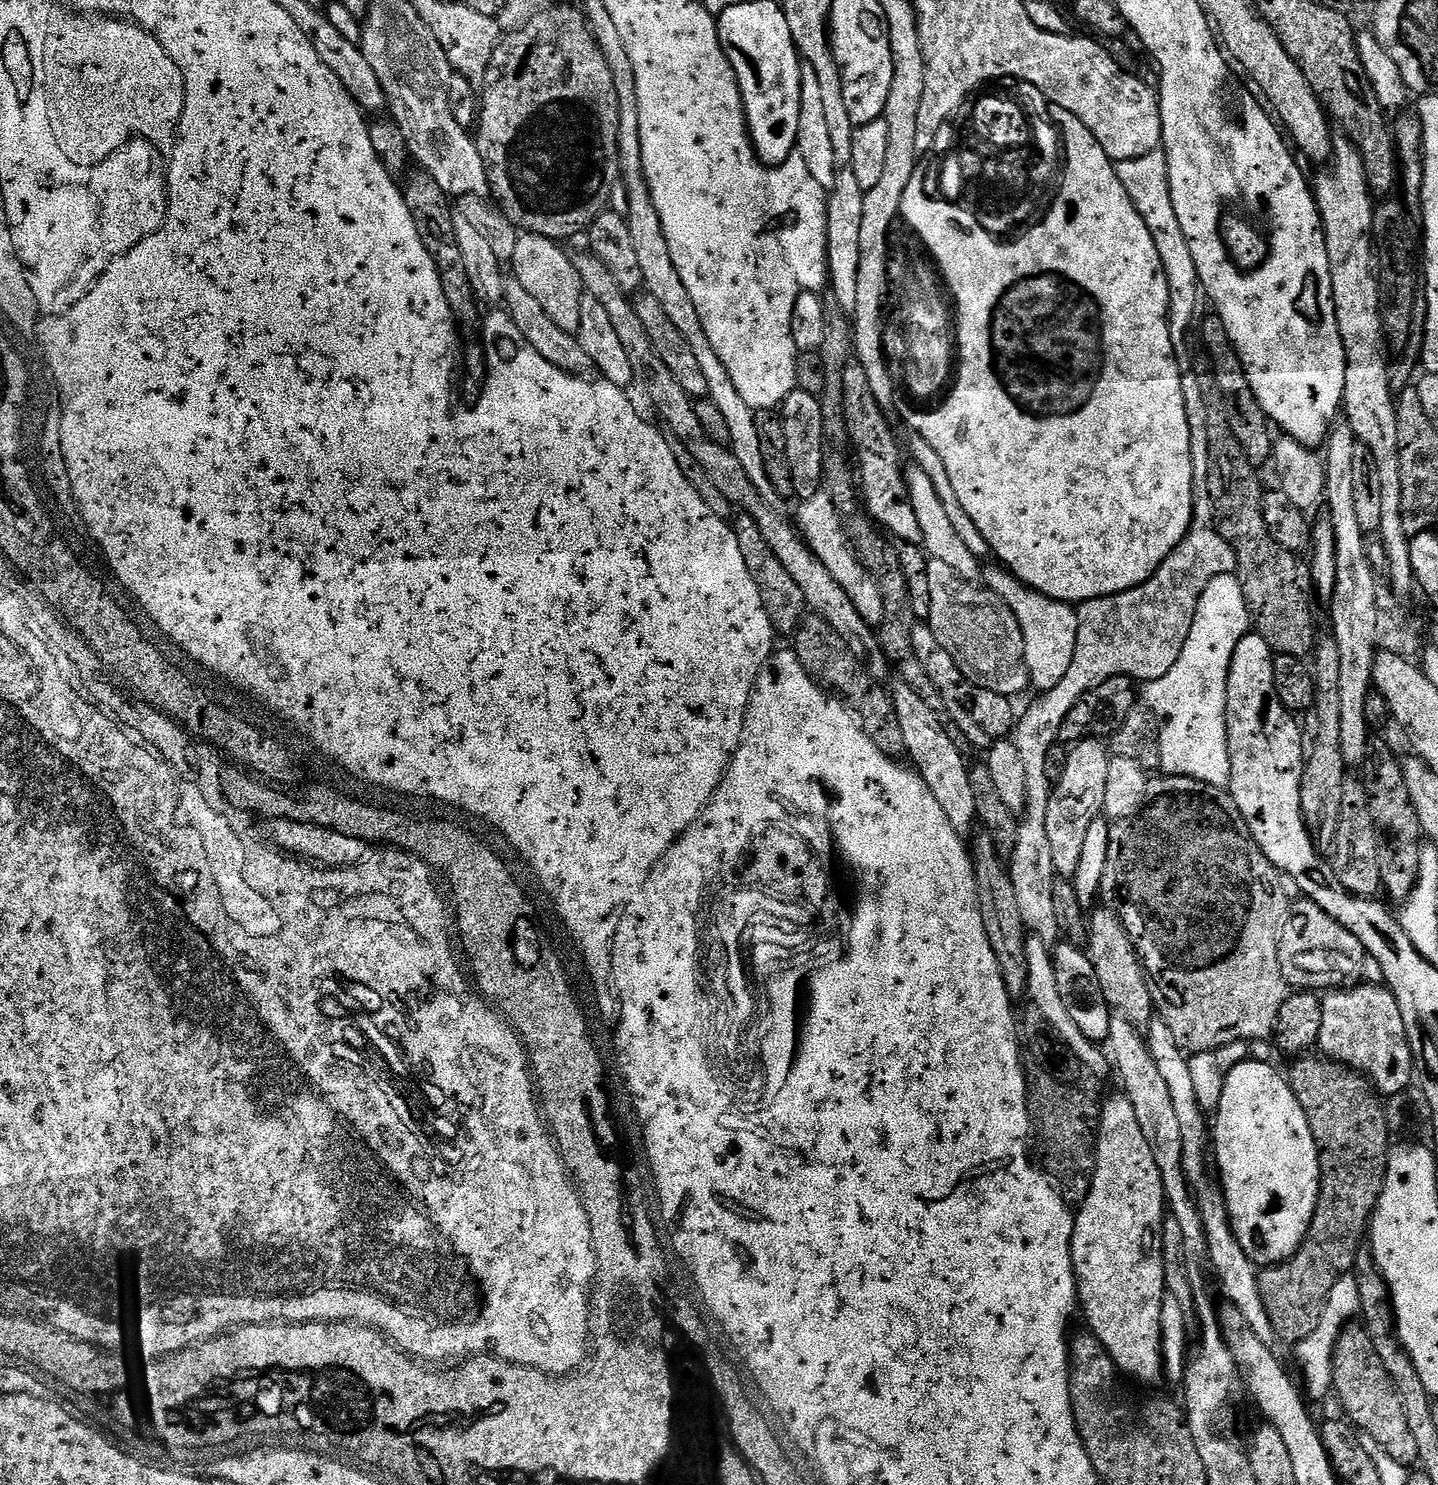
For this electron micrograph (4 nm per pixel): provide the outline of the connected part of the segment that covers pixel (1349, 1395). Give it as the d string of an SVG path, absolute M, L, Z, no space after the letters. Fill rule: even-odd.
M1363 1326L1354 1327L1344 1329L1333 1350L1331 1387L1336 1390L1336 1396L1344 1407L1343 1415L1361 1433L1374 1438L1382 1450L1394 1458L1394 1462L1405 1466L1415 1465L1418 1461L1418 1446L1406 1422L1394 1382L1390 1382L1390 1374L1386 1374L1386 1366L1382 1366L1382 1358L1378 1358L1378 1350L1374 1350L1374 1342L1370 1342L1367 1330Z

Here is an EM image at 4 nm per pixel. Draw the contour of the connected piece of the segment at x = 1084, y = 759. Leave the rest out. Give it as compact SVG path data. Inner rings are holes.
M1101 739L1083 740L1069 749L1066 766L1053 785L1050 805L1046 812L1046 838L1057 875L1073 879L1085 843L1088 828L1103 813L1107 771L1111 755Z

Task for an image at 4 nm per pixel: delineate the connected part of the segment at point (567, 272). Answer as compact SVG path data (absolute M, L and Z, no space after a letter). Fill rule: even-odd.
M523 233L517 237L510 267L514 270L512 272L513 277L522 284L528 294L540 303L540 307L546 313L546 316L564 332L577 335L580 326L580 302L584 291L580 274L574 266L571 257L565 254L561 248L563 247L559 243L542 238L541 235Z

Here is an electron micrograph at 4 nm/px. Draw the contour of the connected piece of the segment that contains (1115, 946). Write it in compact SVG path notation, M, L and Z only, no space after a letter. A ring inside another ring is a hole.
M1111 907L1099 908L1093 909L1089 915L1087 943L1106 944L1109 948L1089 949L1088 953L1095 968L1094 976L1111 1011L1130 1022L1137 1030L1147 1029L1156 1012L1153 989L1139 961L1139 956L1132 949L1132 943L1119 915Z

